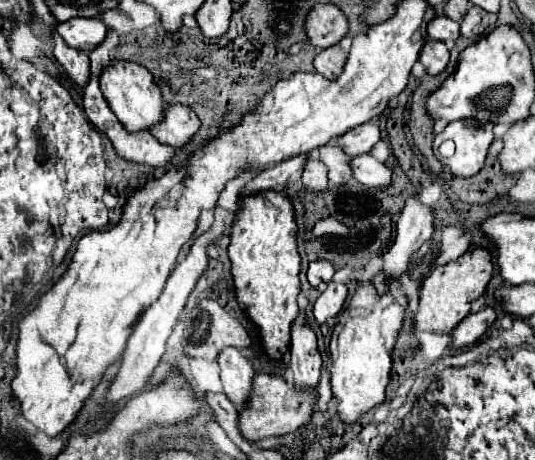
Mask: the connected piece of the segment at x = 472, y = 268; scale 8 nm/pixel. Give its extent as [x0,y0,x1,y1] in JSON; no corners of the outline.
[413,249,493,333]

